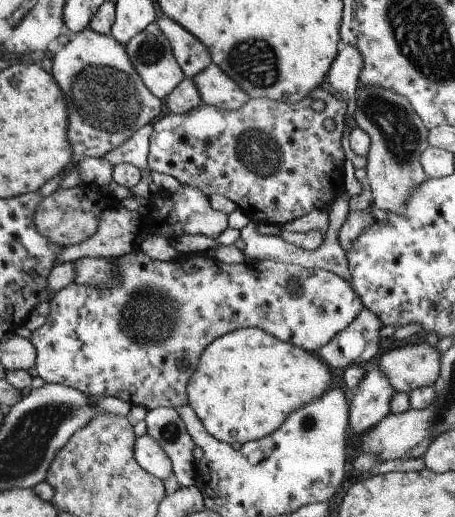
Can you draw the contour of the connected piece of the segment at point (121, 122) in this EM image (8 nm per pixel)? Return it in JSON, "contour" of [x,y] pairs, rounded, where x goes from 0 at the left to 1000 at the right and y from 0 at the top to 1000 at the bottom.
{"contour":[[[196,54],[167,64],[132,99],[110,106],[112,141],[121,161],[147,199],[147,250],[143,261],[156,277],[156,317],[171,315],[182,304],[222,306],[275,269],[284,269],[305,246],[330,240],[360,221],[358,195],[336,188],[297,141],[273,91],[242,68],[209,64]]]}

